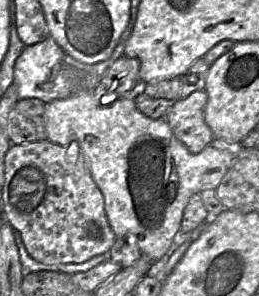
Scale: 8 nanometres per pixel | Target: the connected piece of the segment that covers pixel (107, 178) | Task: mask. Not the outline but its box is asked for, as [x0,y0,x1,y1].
[45,90,240,262]

